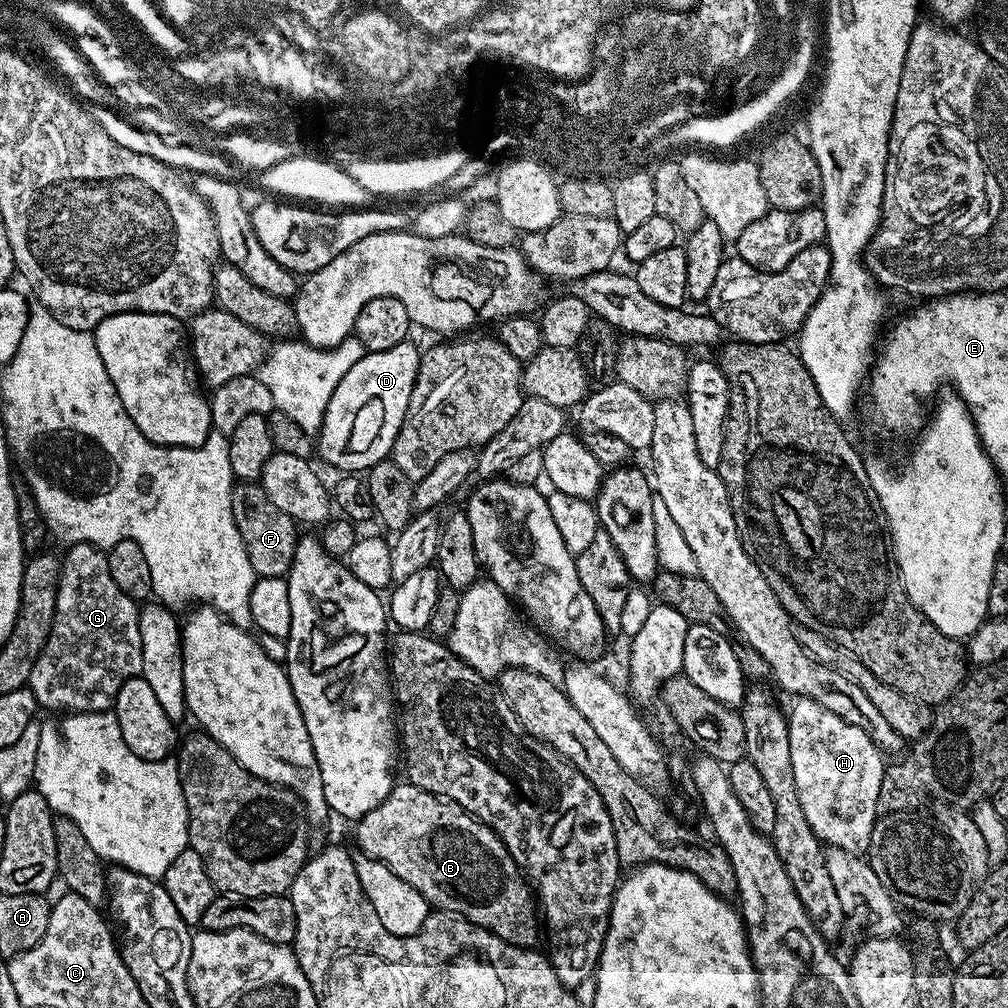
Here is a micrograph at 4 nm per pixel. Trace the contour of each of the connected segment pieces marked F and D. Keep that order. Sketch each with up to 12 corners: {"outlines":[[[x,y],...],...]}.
{"outlines":[[[256,482],[232,490],[232,517],[257,577],[287,577],[297,521]],[[365,352],[338,382],[318,456],[344,474],[391,457],[422,355]]]}

